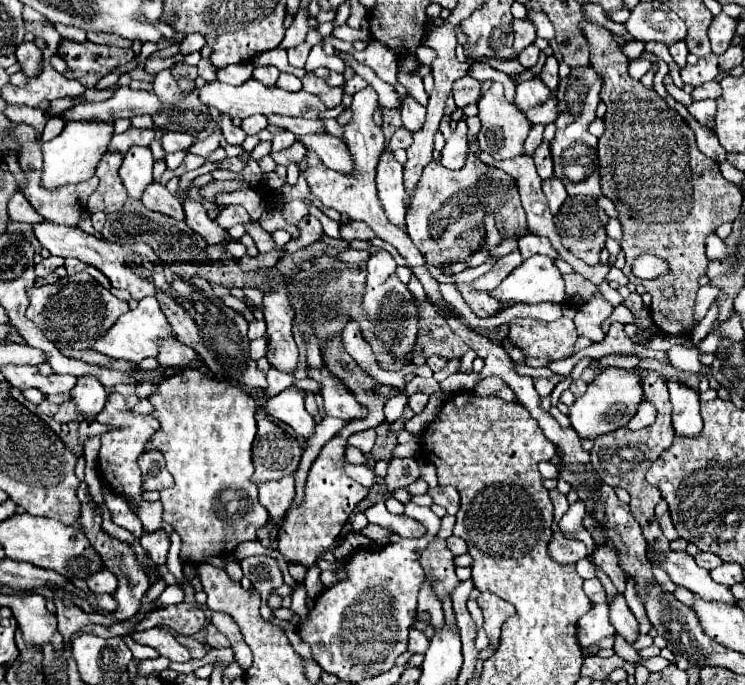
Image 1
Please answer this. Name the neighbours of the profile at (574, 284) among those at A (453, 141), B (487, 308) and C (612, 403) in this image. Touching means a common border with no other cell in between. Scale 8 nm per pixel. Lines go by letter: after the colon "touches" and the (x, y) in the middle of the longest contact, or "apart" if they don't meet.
A: apart
B: apart
C: apart

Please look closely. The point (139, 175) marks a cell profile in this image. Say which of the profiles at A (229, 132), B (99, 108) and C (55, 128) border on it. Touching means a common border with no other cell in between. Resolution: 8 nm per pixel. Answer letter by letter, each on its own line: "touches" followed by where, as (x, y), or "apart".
A: apart
B: apart
C: apart

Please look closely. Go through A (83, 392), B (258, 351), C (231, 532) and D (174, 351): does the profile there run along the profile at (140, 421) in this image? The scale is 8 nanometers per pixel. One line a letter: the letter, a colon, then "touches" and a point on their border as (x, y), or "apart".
A: touches (104, 406)
B: apart
C: touches (155, 431)
D: apart

